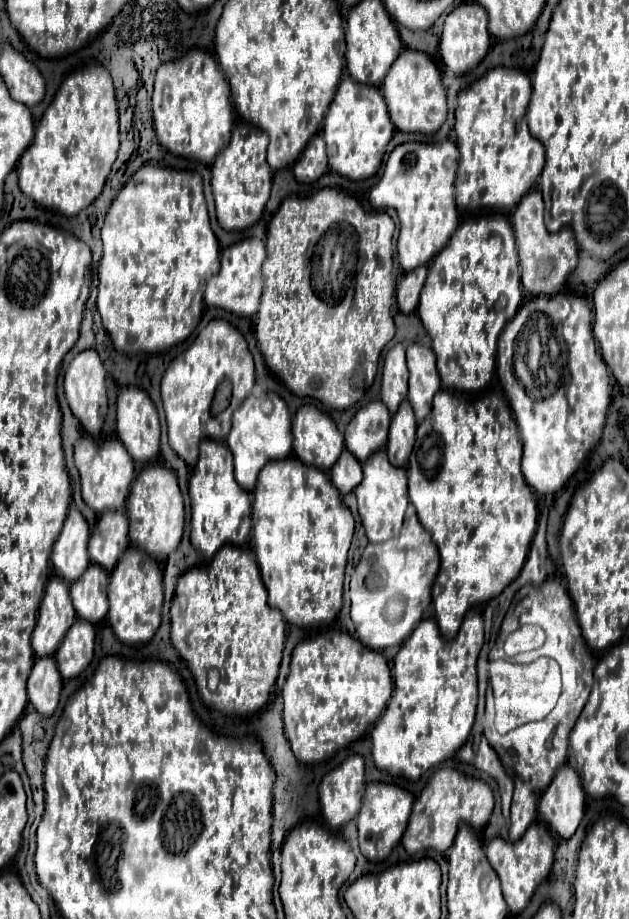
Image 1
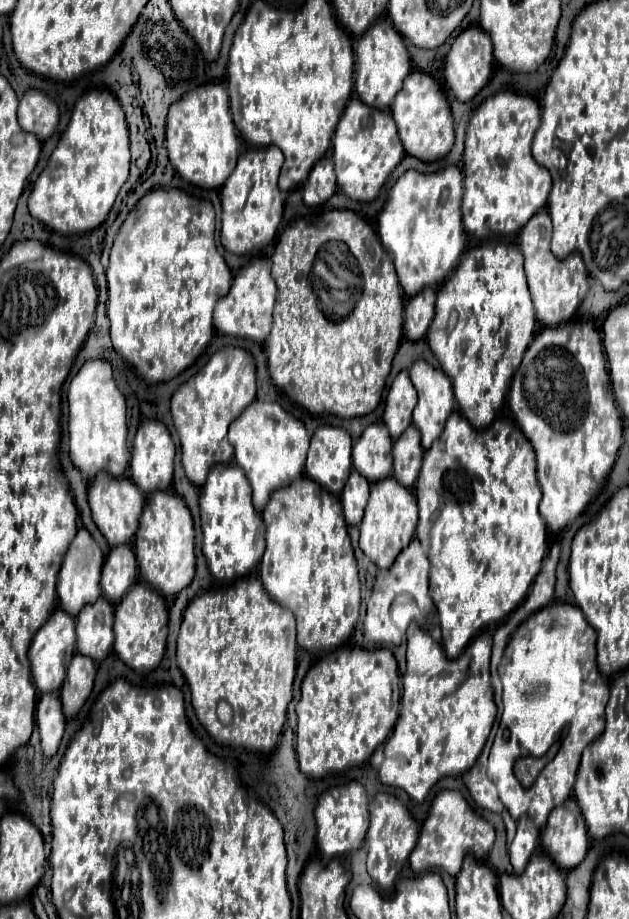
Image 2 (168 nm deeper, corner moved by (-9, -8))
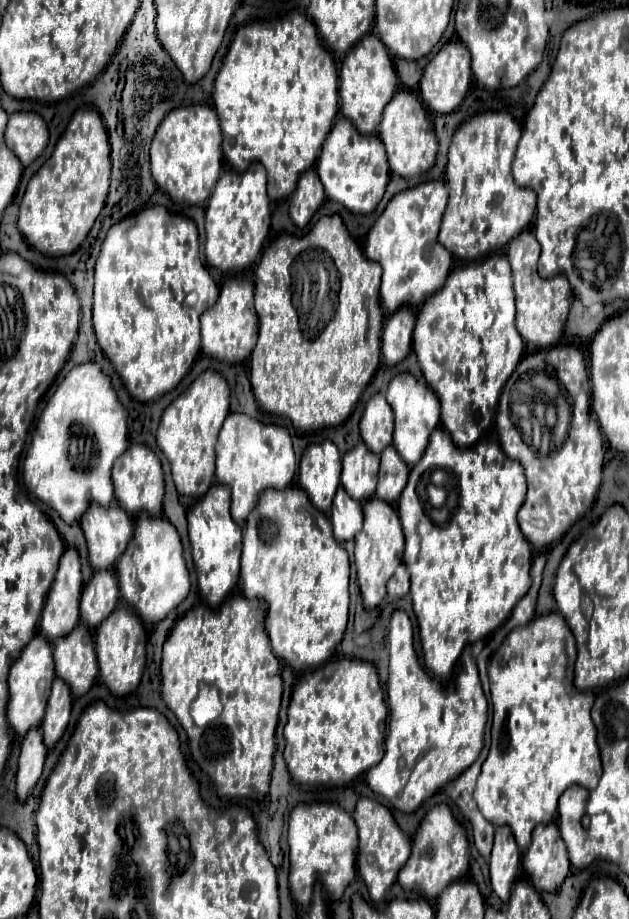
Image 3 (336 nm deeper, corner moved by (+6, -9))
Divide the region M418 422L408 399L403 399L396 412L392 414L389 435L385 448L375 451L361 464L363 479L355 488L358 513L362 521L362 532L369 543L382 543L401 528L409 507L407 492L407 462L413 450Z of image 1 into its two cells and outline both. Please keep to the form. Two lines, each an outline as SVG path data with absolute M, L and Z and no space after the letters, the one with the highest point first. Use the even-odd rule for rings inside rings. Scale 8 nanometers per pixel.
M403 399L392 414L385 449L395 467L406 467L413 450L418 422L408 399Z
M385 448L375 451L361 464L361 467L363 479L353 490L358 501L357 508L362 521L362 532L365 532L369 543L382 543L392 538L401 528L407 507L409 507L407 468L392 465L387 458Z

